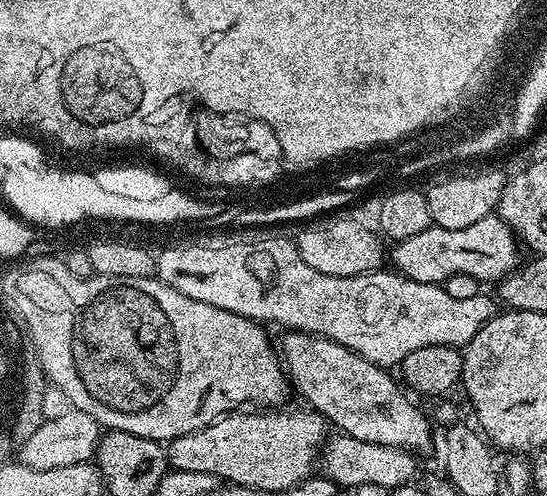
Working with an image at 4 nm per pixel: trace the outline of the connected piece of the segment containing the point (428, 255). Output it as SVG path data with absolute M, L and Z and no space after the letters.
M492 214L465 226L462 230L445 230L434 226L413 234L413 238L398 241L390 249L389 260L394 271L417 282L442 284L453 274L473 274L481 282L498 282L520 267L521 244L510 226L498 214Z

